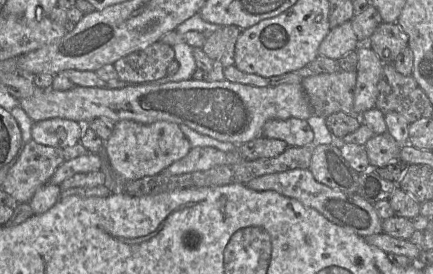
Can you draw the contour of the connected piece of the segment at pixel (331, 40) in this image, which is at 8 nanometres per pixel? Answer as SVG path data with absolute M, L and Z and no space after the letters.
M348 21L330 29L319 46L318 54L334 60L339 60L346 54L356 51L360 41L353 28L353 22Z

